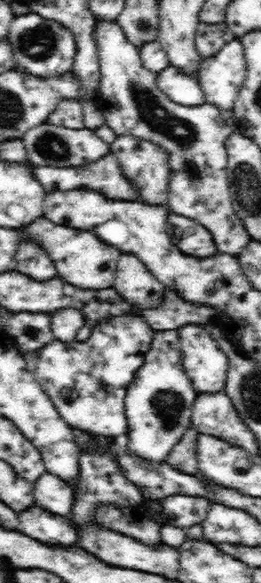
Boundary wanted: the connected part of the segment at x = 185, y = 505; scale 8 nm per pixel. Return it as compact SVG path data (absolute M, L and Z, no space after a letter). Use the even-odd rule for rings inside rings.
M177 494L163 498L162 510L169 518L173 516L173 526L189 528L203 522L209 506L211 502L207 498Z

